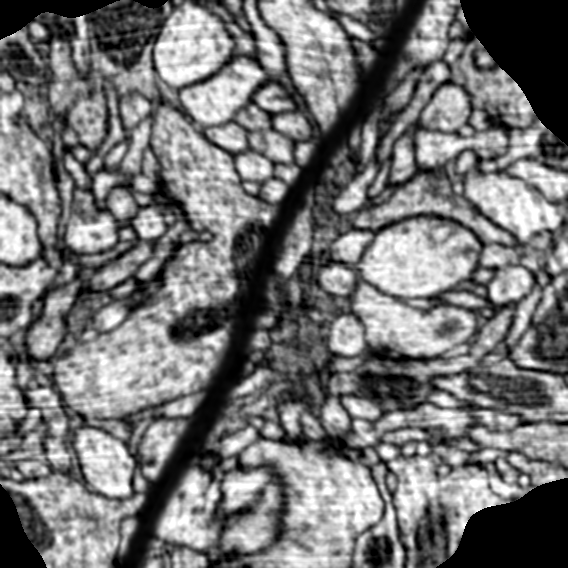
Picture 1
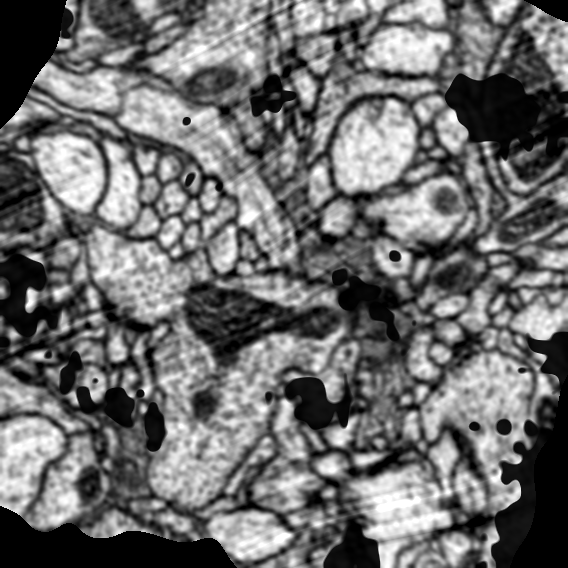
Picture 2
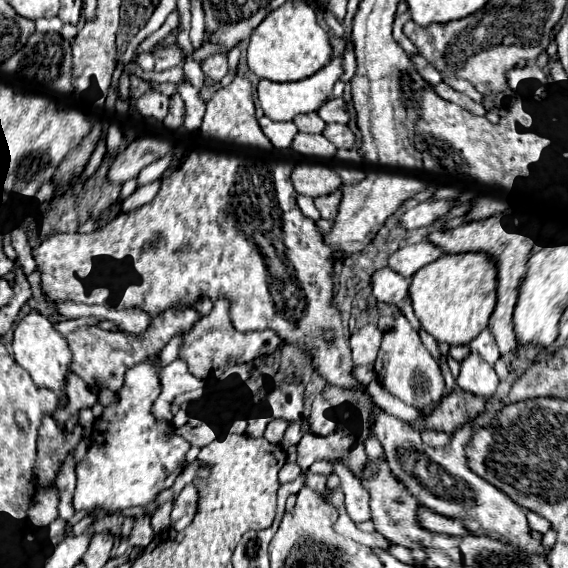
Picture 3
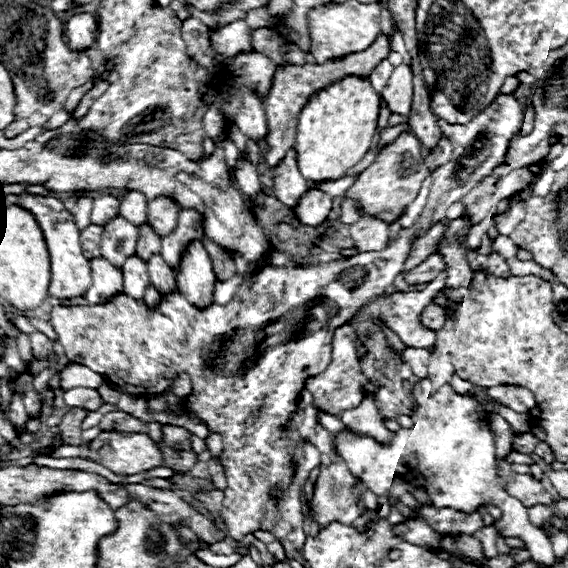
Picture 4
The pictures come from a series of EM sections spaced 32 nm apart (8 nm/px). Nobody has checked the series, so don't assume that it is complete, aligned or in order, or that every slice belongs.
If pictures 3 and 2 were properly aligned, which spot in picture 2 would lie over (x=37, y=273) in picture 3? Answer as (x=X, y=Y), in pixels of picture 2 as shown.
(x=174, y=501)

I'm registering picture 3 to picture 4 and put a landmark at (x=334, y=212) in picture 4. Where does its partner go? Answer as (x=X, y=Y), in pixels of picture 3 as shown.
(x=388, y=309)

